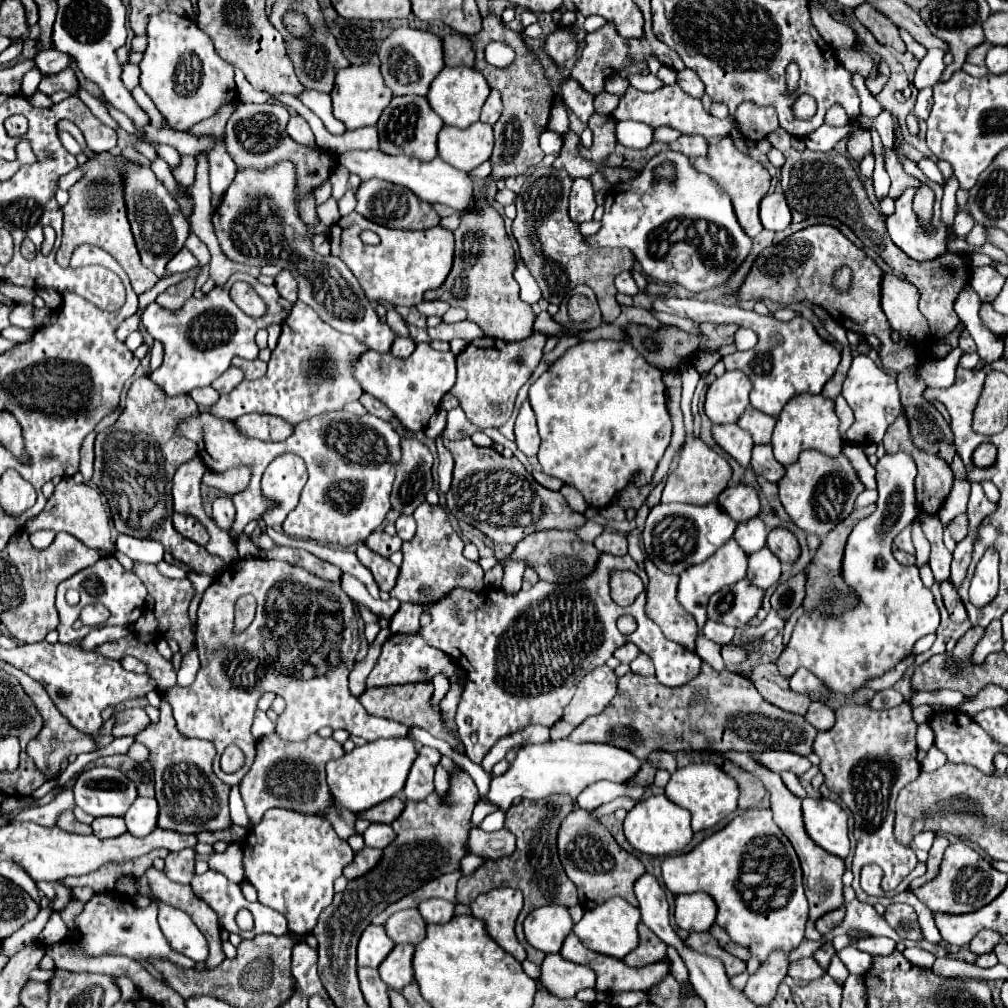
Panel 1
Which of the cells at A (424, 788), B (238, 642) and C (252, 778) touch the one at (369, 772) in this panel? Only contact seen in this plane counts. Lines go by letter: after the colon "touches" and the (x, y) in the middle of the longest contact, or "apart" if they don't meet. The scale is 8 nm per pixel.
A: touches (409, 772)
B: touches (387, 738)
C: touches (329, 790)

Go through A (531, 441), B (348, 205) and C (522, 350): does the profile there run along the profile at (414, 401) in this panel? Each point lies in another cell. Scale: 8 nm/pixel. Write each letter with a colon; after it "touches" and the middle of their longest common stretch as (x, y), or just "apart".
A: apart
B: apart
C: touches (456, 373)

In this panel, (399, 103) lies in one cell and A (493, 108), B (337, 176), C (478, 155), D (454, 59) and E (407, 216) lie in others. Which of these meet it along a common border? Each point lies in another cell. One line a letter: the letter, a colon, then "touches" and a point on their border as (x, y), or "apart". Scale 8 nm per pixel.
A: apart
B: apart
C: touches (436, 140)
D: apart
E: apart

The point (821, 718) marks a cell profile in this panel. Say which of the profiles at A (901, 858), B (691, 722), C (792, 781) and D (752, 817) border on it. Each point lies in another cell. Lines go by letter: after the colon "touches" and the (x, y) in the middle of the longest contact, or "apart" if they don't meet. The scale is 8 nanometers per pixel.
A: touches (831, 726)
B: touches (810, 723)
C: apart
D: apart

